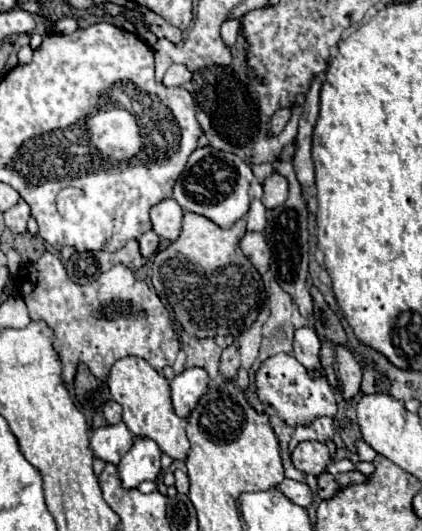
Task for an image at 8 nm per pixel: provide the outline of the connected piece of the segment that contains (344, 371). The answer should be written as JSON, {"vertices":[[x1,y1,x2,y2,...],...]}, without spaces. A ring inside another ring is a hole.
{"vertices":[[339,348,339,352,337,352,337,378,339,378,343,398,353,400,353,396,359,394,361,368,355,362,355,358,351,356,351,352,347,352,345,348]]}

